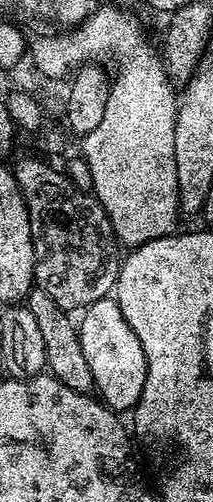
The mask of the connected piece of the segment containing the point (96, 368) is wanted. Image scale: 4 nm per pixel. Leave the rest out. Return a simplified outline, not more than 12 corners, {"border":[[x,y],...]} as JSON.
{"border":[[113,296],[77,326],[97,396],[133,410],[144,391],[144,347]]}

